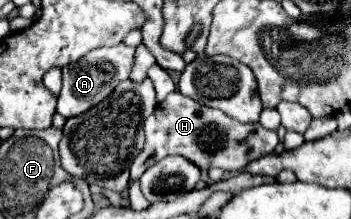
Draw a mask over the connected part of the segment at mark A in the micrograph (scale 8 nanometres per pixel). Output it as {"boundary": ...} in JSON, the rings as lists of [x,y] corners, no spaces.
{"boundary":[[[120,43],[114,47],[94,49],[82,61],[78,61],[74,65],[66,65],[62,71],[64,73],[64,81],[62,81],[64,85],[62,85],[62,91],[58,97],[58,113],[66,119],[76,117],[76,115],[86,113],[88,109],[92,109],[100,101],[104,101],[120,81],[128,79],[132,61],[134,61],[134,49]]]}

